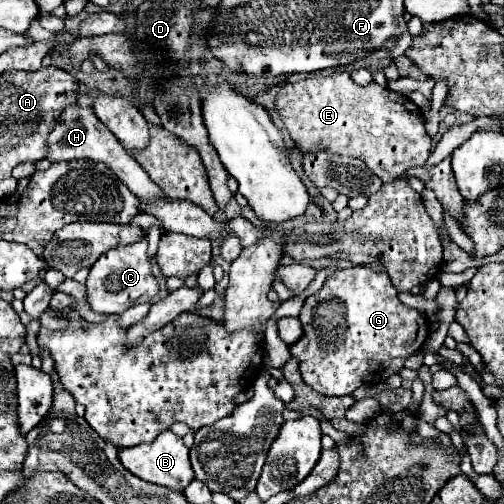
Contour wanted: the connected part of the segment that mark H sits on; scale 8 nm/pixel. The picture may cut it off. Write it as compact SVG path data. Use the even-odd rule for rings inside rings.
M73 105L67 107L61 117L57 127L51 131L49 135L49 161L67 161L67 159L93 159L93 161L101 161L105 163L115 175L119 175L119 179L129 187L129 191L133 195L139 197L141 203L149 203L149 199L165 199L165 193L151 181L151 177L145 173L145 169L133 159L133 155L129 155L125 151L125 147L117 141L117 137L95 117L95 113L91 109Z

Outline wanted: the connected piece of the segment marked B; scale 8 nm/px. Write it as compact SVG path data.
M163 431L153 443L119 449L119 461L123 463L123 467L127 471L141 477L143 481L165 485L175 491L183 491L195 479L191 463L189 463L189 449L183 445L181 437L177 437L173 431Z

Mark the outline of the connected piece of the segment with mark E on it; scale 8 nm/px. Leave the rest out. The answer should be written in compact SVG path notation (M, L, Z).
M347 71L287 83L277 93L275 107L303 153L323 149L357 157L383 183L395 181L409 167L423 165L431 155L433 143L425 131L421 109L409 97L377 83L369 83L369 87L357 85Z

